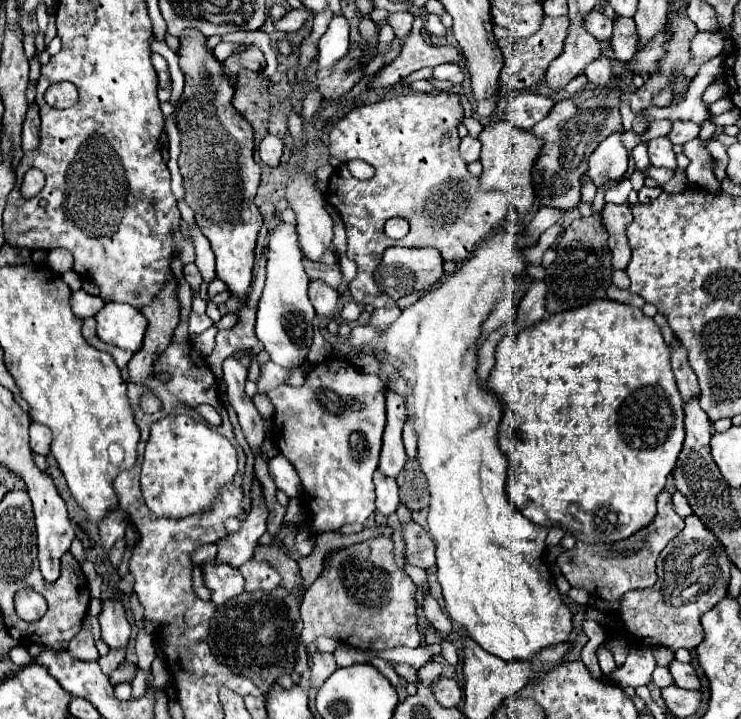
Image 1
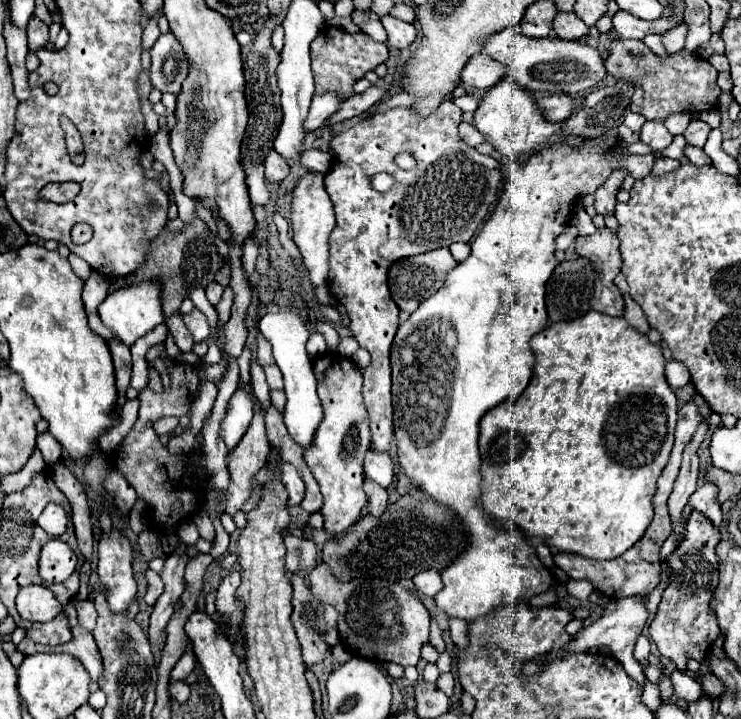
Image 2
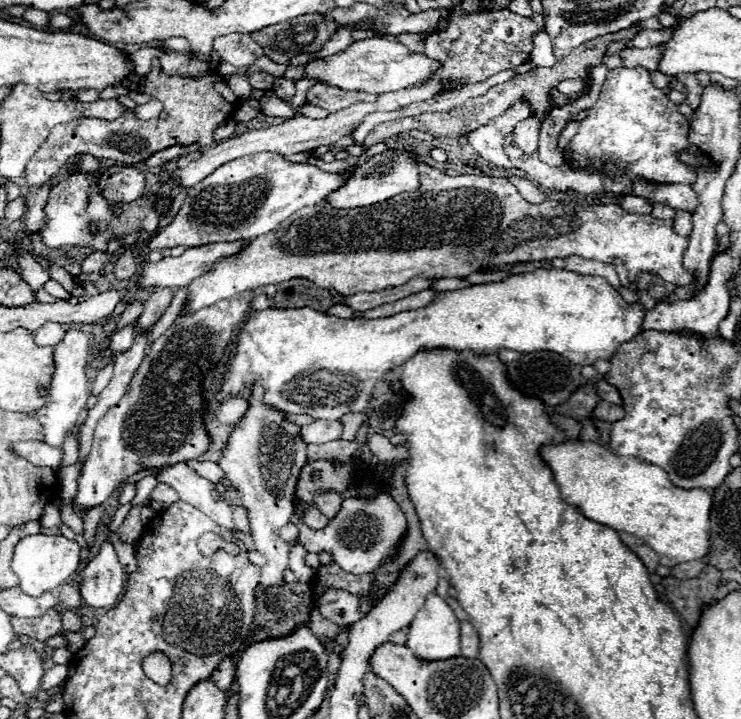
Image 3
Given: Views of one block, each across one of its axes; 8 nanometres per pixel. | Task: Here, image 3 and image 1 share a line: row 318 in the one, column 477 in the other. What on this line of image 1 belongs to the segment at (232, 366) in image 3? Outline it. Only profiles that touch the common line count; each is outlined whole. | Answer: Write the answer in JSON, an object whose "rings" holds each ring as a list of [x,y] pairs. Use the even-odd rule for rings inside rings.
{"rings":[[[511,208],[506,222],[484,240],[450,278],[404,308],[400,318],[384,334],[376,334],[372,326],[356,326],[348,338],[356,348],[364,344],[382,348],[402,362],[398,374],[410,388],[406,394],[406,410],[408,418],[414,420],[418,438],[416,456],[430,492],[428,532],[436,542],[438,582],[442,586],[446,612],[450,620],[460,624],[486,652],[504,660],[532,660],[538,650],[568,640],[574,618],[572,610],[562,602],[552,572],[542,560],[548,528],[516,512],[506,496],[506,456],[500,452],[496,438],[504,402],[490,388],[480,384],[476,374],[482,324],[494,310],[498,298],[504,292],[516,290],[518,282],[528,276],[528,260],[522,250],[536,246],[536,242],[526,238],[526,230],[528,226],[520,222],[518,213]]]}

